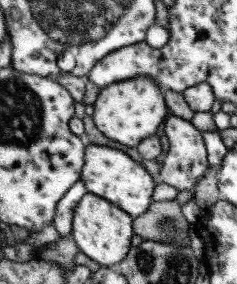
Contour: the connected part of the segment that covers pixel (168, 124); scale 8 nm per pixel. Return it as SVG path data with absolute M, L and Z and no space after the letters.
M169 115L162 123L159 133L168 140L168 152L163 157L160 173L158 173L162 183L166 183L178 191L192 191L198 179L203 177L208 169L207 152L203 145L201 132L197 131L190 121Z

